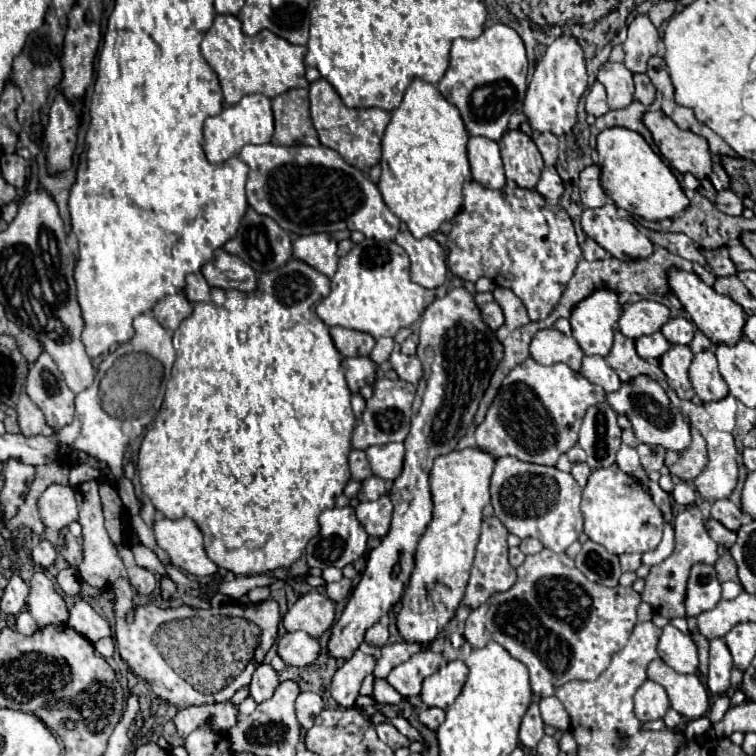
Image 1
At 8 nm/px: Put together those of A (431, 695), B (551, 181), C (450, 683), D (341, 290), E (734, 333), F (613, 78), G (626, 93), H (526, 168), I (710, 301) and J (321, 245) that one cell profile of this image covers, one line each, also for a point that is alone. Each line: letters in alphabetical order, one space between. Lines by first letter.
A C
B
D
E I
F G
H
J

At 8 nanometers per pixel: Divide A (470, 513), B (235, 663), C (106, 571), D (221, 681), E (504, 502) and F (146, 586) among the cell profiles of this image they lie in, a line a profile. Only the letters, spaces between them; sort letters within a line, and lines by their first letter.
A
B D
C
E
F

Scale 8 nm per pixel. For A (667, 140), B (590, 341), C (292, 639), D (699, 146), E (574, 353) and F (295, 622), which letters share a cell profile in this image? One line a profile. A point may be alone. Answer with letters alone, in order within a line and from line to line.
A D
B
C
E
F

